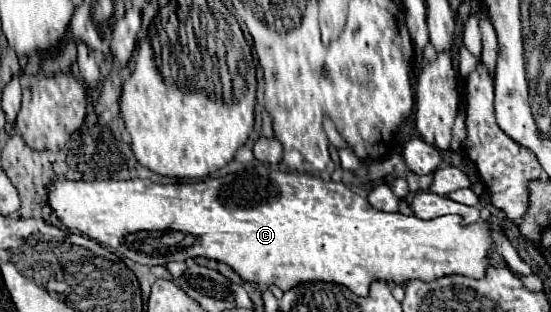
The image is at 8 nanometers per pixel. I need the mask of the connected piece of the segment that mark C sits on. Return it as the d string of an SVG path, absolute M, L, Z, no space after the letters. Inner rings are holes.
M255 162L245 172L187 184L155 184L151 180L55 180L49 188L49 206L69 230L93 238L101 246L121 252L139 264L165 266L173 260L205 256L225 262L247 282L255 282L261 288L273 284L283 292L305 282L329 282L345 286L357 296L367 296L375 280L405 284L409 280L429 282L451 274L483 278L493 252L489 220L463 224L463 218L457 214L421 220L399 212L375 210L343 182L323 180L305 172L271 170L261 162Z

